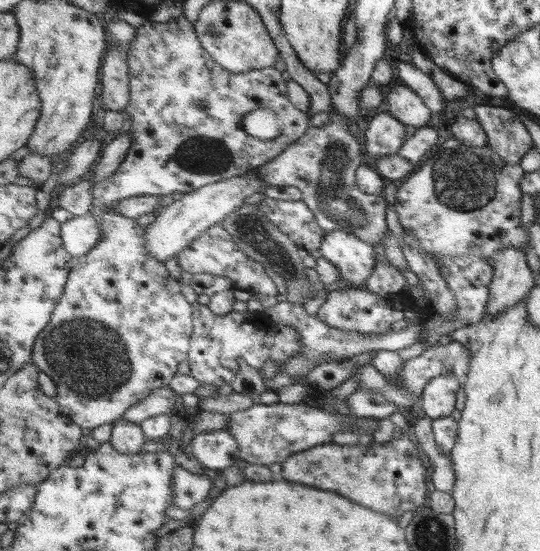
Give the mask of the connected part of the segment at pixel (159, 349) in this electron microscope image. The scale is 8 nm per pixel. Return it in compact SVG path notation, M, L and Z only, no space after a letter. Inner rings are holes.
M148 17L148 20L142 24L142 26L134 28L134 40L130 44L130 58L128 58L128 66L130 70L131 78L131 102L125 109L130 115L131 129L130 132L134 138L134 144L129 150L124 162L121 162L120 168L112 175L108 175L106 179L100 179L95 181L94 179L94 205L90 214L102 224L102 239L98 241L98 244L88 254L79 257L72 258L70 260L71 270L69 274L68 282L65 286L64 294L58 301L56 308L54 308L54 314L52 314L51 321L48 323L47 329L41 331L38 340L36 340L35 346L33 347L32 359L33 362L39 367L39 371L44 372L54 381L58 386L58 395L54 399L61 405L63 413L69 416L76 424L79 424L84 428L96 428L96 426L102 426L102 424L114 424L115 421L119 421L124 413L128 412L133 405L139 404L144 401L147 397L153 394L153 391L157 389L164 389L170 387L172 379L175 374L178 373L178 366L180 362L188 361L188 354L191 353L191 337L194 334L193 326L193 304L188 302L182 294L182 284L176 280L173 280L166 268L166 264L152 257L148 253L148 239L146 239L146 230L140 226L140 222L137 219L128 218L122 213L118 213L114 206L126 198L134 198L139 196L173 196L183 195L185 193L190 194L203 186L229 179L241 174L246 174L250 169L258 169L274 158L282 154L292 143L303 138L307 131L312 128L311 118L303 110L288 98L288 87L287 81L282 78L282 72L276 70L275 67L263 68L260 70L251 70L250 72L242 72L240 74L232 74L228 70L224 70L223 66L220 66L218 62L212 60L212 56L204 50L204 46L200 44L198 36L196 36L196 26L194 22L189 22L185 17L180 17L170 22L161 23L152 20ZM259 108L269 108L278 113L279 120L281 121L281 132L278 138L274 139L273 142L256 142L256 138L251 136L244 129L243 120L244 117L254 110Z

